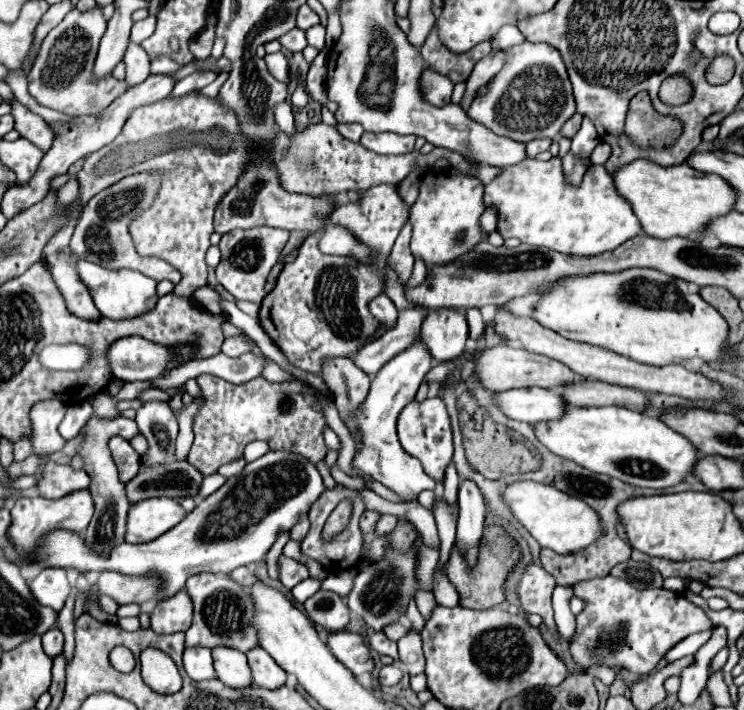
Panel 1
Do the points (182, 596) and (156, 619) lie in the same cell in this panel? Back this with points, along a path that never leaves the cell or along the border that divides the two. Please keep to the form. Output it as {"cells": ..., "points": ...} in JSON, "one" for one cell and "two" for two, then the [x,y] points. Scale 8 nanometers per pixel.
{"cells":"one","points":[[174,616]]}

